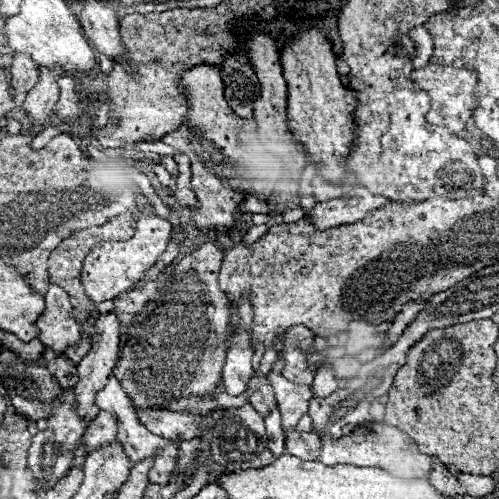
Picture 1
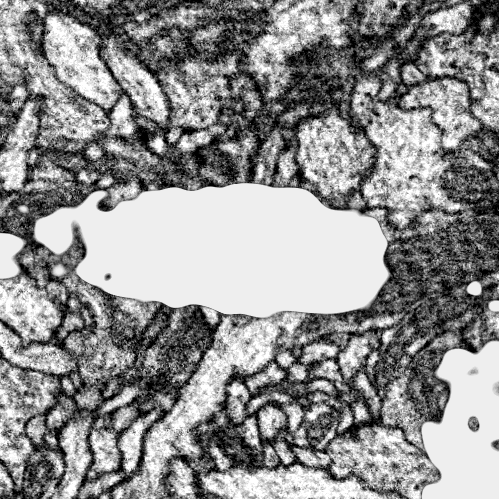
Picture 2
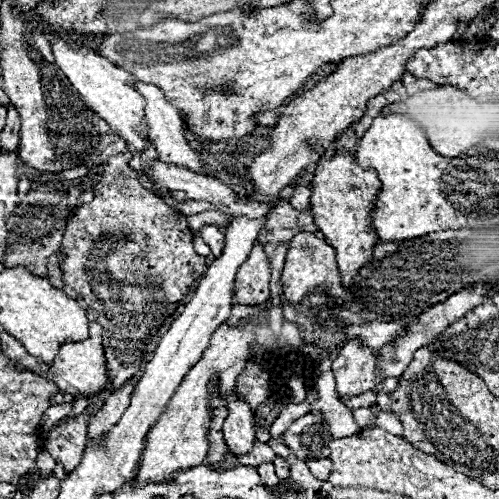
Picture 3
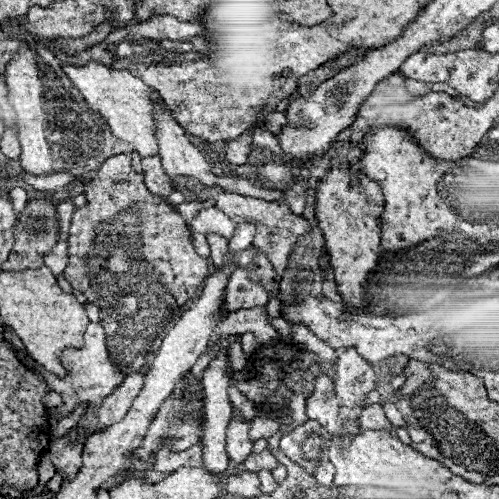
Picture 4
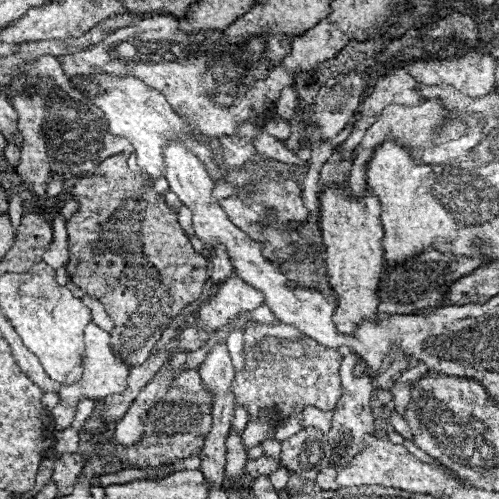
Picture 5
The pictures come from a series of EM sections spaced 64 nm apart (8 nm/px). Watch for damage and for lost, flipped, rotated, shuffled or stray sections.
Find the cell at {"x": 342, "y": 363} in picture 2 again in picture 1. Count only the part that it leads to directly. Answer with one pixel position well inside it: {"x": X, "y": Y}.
{"x": 361, "y": 335}

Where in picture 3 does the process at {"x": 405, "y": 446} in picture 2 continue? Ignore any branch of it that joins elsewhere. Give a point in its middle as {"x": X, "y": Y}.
{"x": 371, "y": 459}

